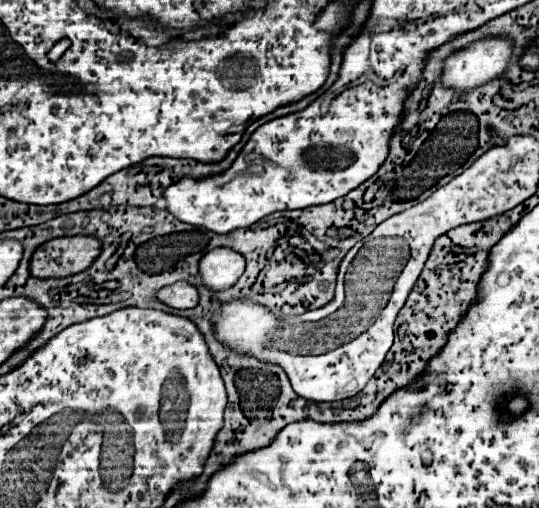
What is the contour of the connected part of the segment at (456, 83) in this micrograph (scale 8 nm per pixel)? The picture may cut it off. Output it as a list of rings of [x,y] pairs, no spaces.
[[[482,39],[444,61],[442,83],[460,91],[474,89],[506,71],[512,57],[512,43],[506,39]]]

